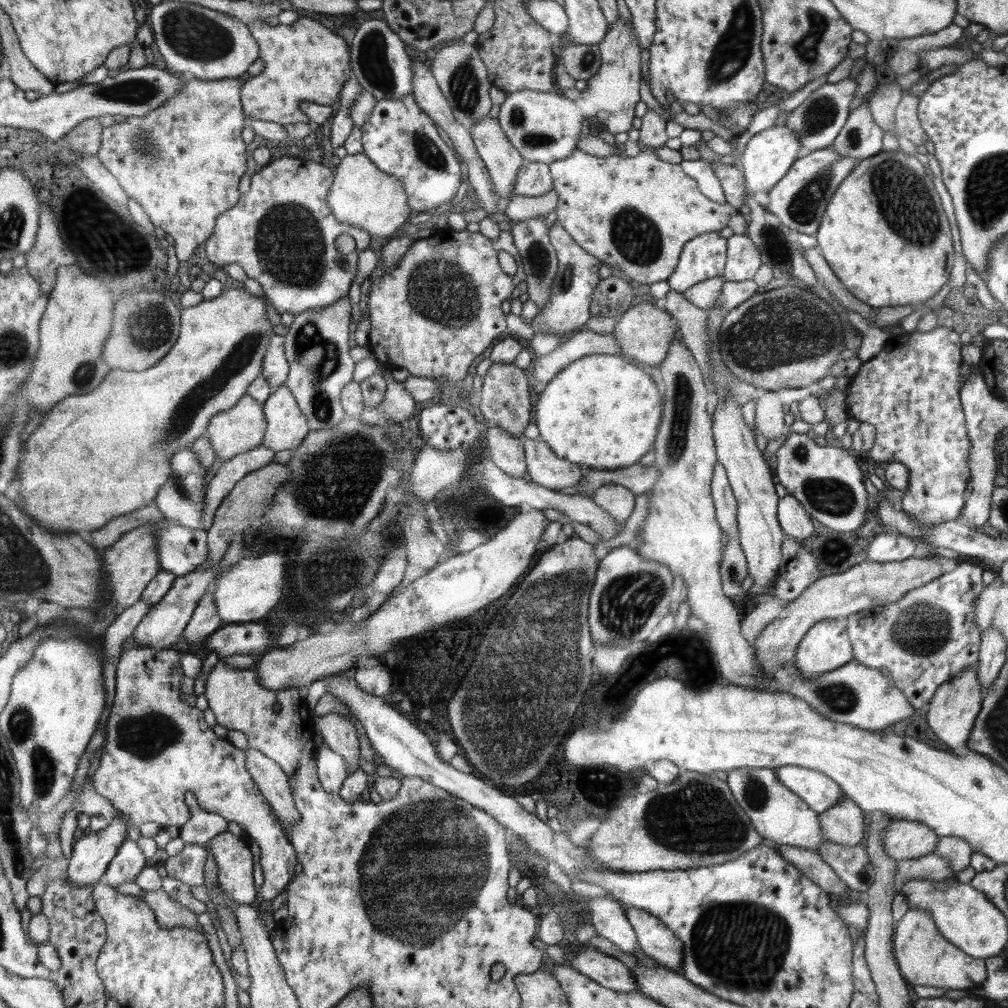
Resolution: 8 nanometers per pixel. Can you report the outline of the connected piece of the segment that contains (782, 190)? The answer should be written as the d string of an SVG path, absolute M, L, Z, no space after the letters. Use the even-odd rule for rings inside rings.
M832 146L814 150L814 152L802 153L790 166L786 175L782 177L768 192L770 203L766 207L778 217L782 226L788 226L792 230L798 230L802 234L816 236L824 211L838 185L850 175L858 160L838 156Z

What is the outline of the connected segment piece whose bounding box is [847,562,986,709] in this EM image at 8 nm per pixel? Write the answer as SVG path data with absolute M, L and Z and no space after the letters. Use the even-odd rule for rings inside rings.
M958 562L954 570L942 573L934 581L909 590L892 604L880 604L850 614L847 618L851 629L853 660L869 668L887 668L894 685L904 693L915 709L928 704L942 683L952 680L962 670L977 668L982 633L978 632L974 624L974 599L986 587L982 581L983 571L980 565Z

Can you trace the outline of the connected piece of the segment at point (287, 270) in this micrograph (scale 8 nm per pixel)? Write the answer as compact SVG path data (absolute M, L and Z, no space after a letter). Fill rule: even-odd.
M287 155L274 157L252 176L250 190L240 195L232 208L218 215L213 233L205 240L209 262L224 269L234 262L242 266L247 278L254 278L262 286L265 298L280 315L288 312L296 316L308 310L318 310L348 296L352 280L358 272L358 254L369 248L371 236L356 226L338 222L334 212L330 210L328 191L334 181L334 174L322 163L306 158ZM340 234L354 238L357 244L354 252L344 255L336 249L334 242Z

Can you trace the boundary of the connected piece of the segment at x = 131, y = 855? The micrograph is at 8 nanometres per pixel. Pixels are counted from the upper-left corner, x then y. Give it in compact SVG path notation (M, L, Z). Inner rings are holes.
M127 838L114 859L108 864L103 875L103 882L116 889L121 884L134 883L146 867L146 860L142 849L133 840Z

